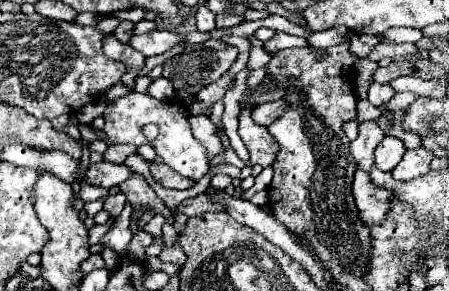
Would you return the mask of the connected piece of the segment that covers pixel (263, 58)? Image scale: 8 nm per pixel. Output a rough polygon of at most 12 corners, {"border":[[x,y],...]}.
{"border":[[250,49],[246,68],[256,70],[269,62],[263,49]]}

